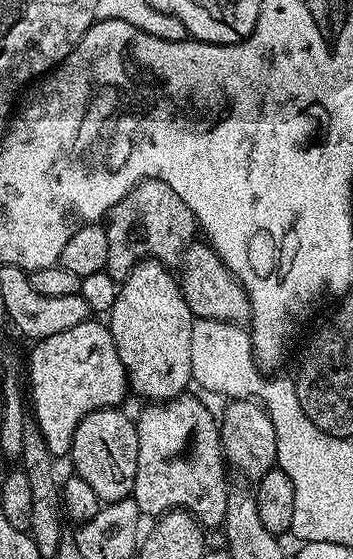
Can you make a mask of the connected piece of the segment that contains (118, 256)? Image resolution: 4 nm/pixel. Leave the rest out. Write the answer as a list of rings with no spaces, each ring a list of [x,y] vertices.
[[[162,181],[139,182],[128,195],[119,199],[119,203],[115,203],[109,209],[103,224],[109,244],[105,272],[118,283],[124,281],[125,276],[137,266],[138,261],[152,259],[161,262],[166,267],[176,266],[184,255],[185,249],[195,241],[199,233],[197,216],[191,211],[191,207],[187,207],[187,203],[183,203],[183,199],[179,199],[179,195],[175,195],[175,191],[171,191],[171,187],[167,187],[167,183]]]

